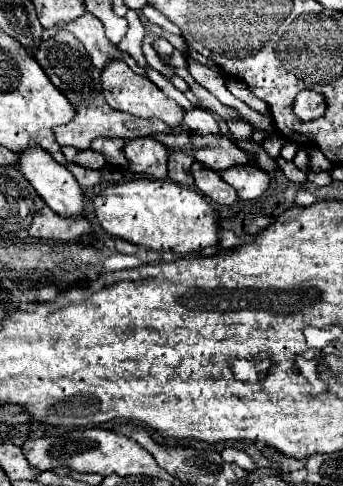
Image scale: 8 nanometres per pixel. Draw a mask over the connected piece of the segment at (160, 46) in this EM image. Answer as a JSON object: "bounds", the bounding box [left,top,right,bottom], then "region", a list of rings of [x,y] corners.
{"bounds":[153,38,175,66],"region":[[[165,38],[155,40],[155,42],[153,42],[153,48],[155,48],[155,52],[159,54],[161,62],[163,62],[165,66],[171,66],[171,64],[169,64],[169,58],[171,58],[171,54],[173,54],[173,50],[175,50],[175,48],[173,48]]]}

